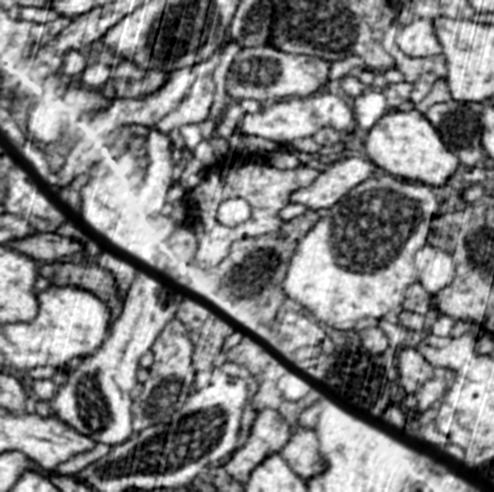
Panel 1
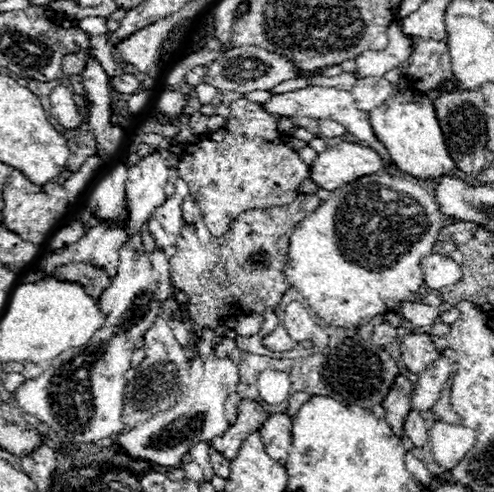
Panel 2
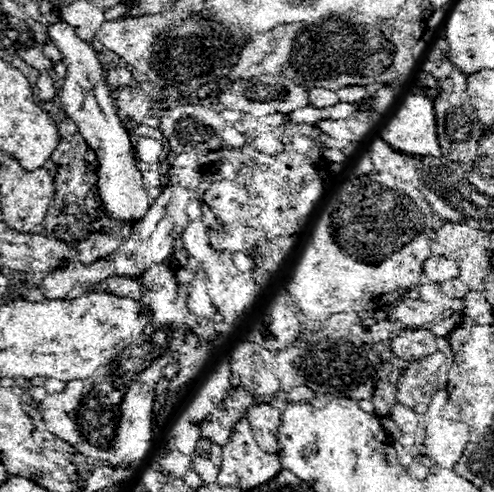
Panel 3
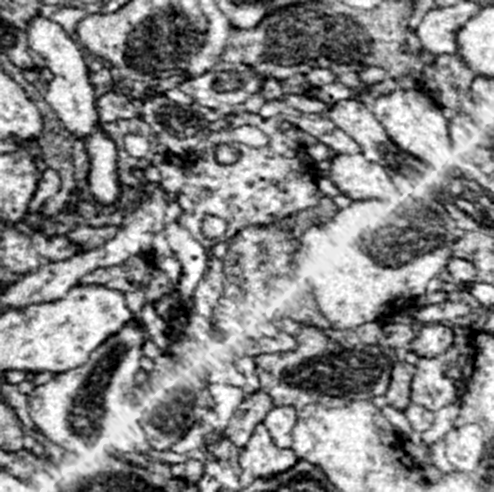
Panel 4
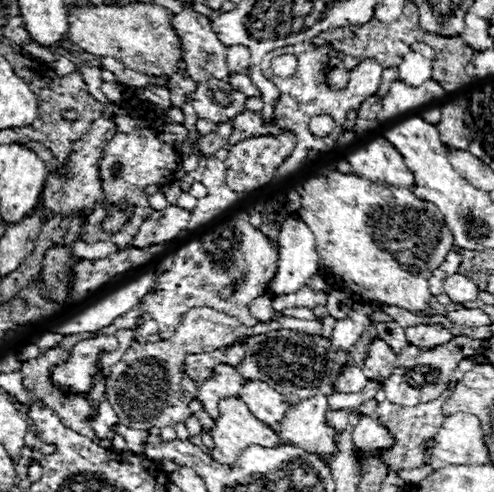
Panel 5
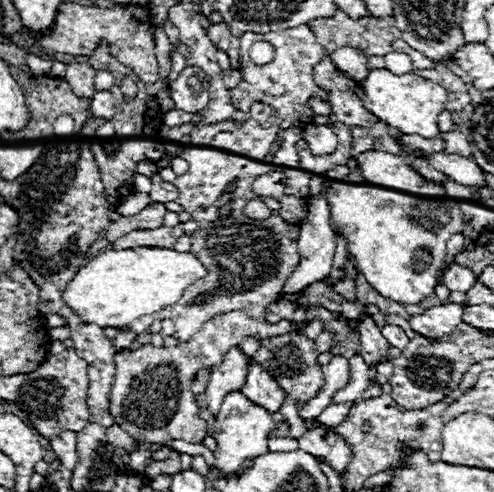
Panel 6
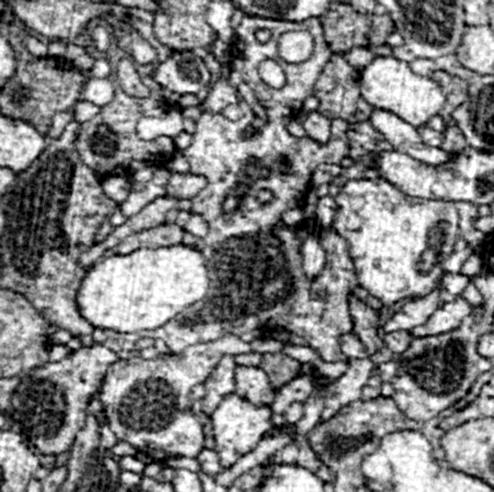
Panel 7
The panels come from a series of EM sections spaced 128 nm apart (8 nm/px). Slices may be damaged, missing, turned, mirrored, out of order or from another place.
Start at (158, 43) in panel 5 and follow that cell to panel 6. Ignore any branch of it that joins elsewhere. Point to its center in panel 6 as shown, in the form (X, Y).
(77, 30)

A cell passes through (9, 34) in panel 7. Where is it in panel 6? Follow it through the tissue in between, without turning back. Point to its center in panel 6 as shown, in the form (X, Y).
(46, 98)

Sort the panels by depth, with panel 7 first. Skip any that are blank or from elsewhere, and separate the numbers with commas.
7, 6, 5, 4, 3, 2, 1

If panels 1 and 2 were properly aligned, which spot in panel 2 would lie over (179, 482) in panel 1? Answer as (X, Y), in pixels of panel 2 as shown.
(174, 468)

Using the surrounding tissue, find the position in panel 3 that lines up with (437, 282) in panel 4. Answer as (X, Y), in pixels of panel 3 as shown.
(419, 282)

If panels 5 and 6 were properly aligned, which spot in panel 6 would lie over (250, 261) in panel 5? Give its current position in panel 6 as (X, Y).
(265, 264)

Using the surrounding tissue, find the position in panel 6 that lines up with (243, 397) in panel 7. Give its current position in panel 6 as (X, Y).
(244, 385)

